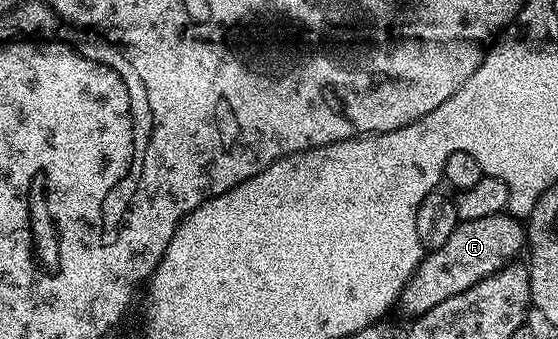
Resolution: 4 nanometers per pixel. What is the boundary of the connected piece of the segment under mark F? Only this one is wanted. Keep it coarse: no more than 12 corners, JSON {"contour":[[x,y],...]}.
{"contour":[[514,214],[460,221],[399,294],[411,317],[524,254]]}

